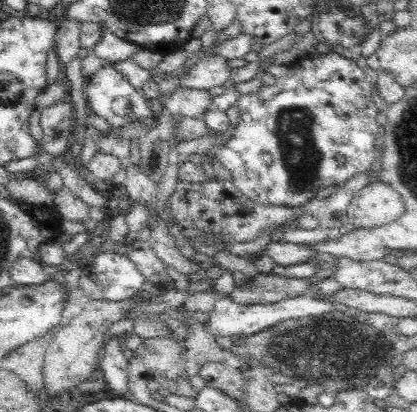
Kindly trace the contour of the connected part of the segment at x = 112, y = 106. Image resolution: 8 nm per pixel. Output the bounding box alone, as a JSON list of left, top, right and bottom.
[86,62,158,127]

